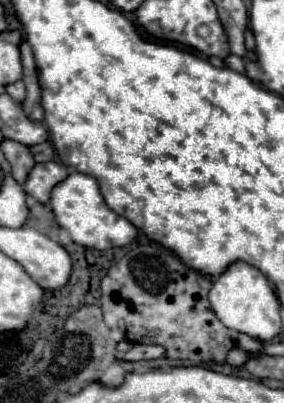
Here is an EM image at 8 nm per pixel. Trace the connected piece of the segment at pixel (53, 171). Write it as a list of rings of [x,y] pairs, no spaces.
[[[58,162],[36,164],[24,184],[24,192],[34,196],[40,204],[48,204],[50,190],[54,190],[54,186],[58,182],[64,182],[66,178],[68,178],[68,168],[64,164]]]

